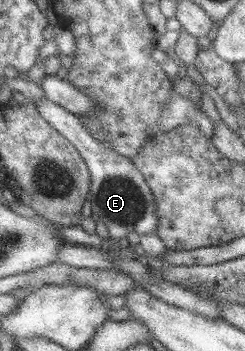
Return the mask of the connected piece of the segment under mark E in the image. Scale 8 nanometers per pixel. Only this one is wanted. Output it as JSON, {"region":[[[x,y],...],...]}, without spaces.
{"region":[[[46,98],[33,103],[43,119],[68,140],[83,158],[90,174],[87,200],[91,204],[91,212],[94,212],[98,220],[106,227],[108,236],[118,238],[123,243],[125,237],[131,232],[135,232],[138,236],[155,234],[156,224],[158,224],[156,205],[154,205],[149,186],[140,171],[136,170],[135,164],[129,158],[120,156],[120,153],[108,148],[104,143],[96,141],[86,131],[76,114],[65,112]]]}

